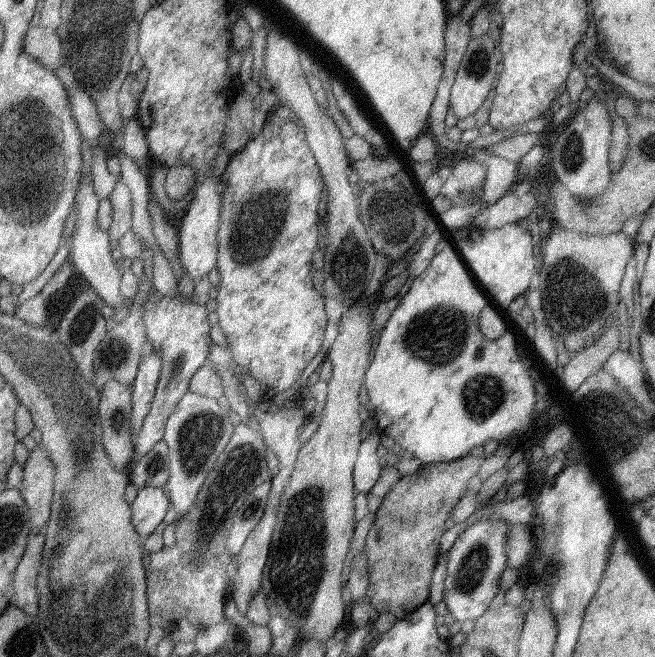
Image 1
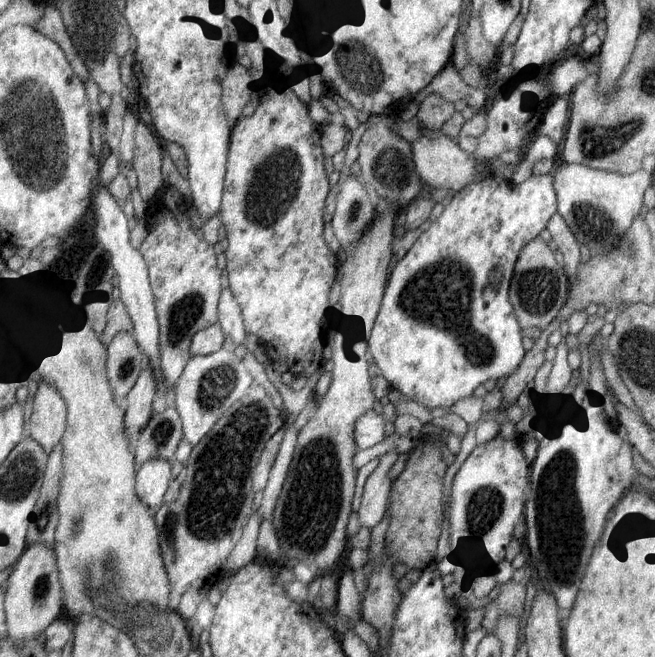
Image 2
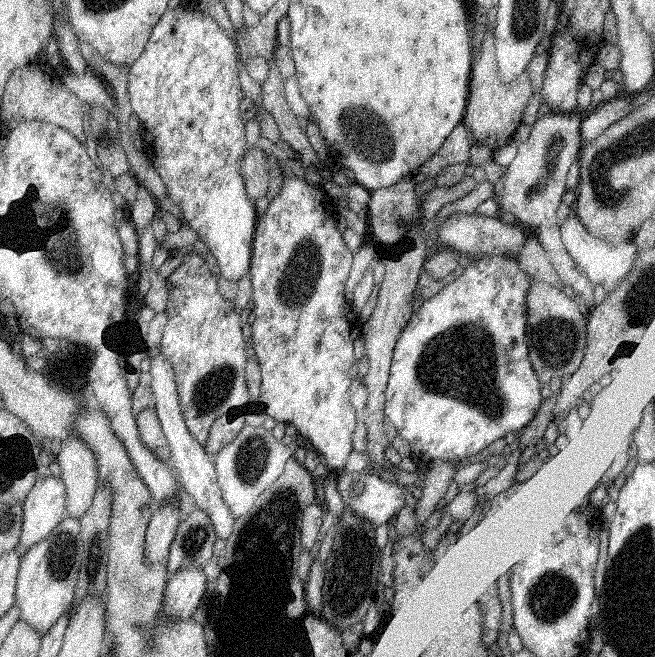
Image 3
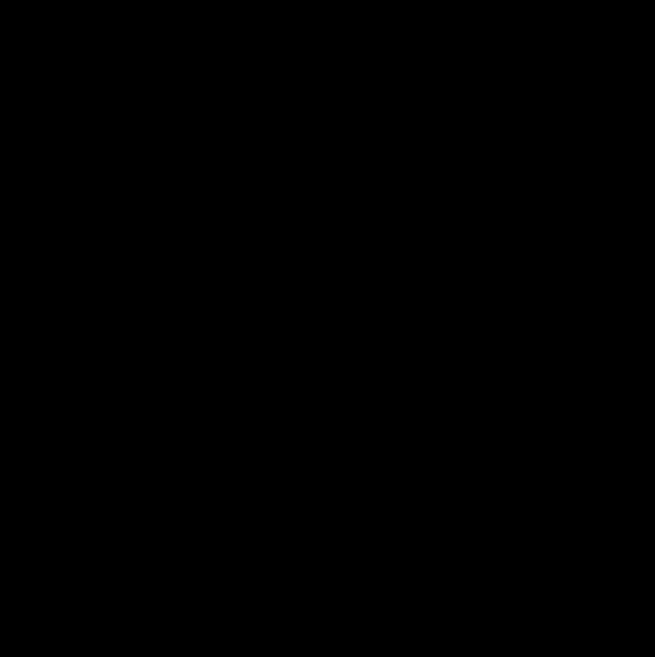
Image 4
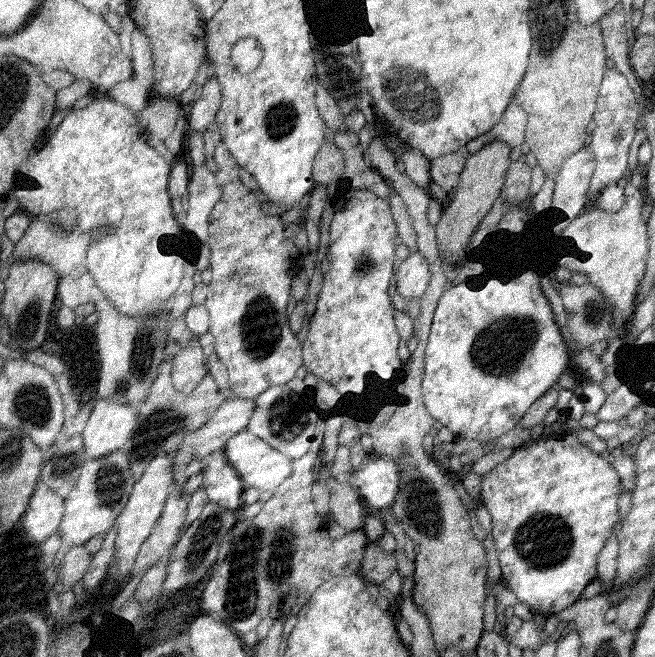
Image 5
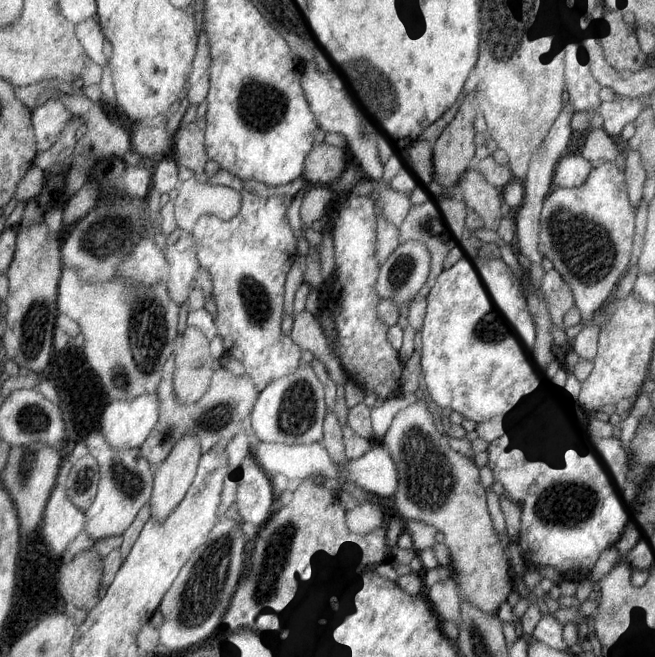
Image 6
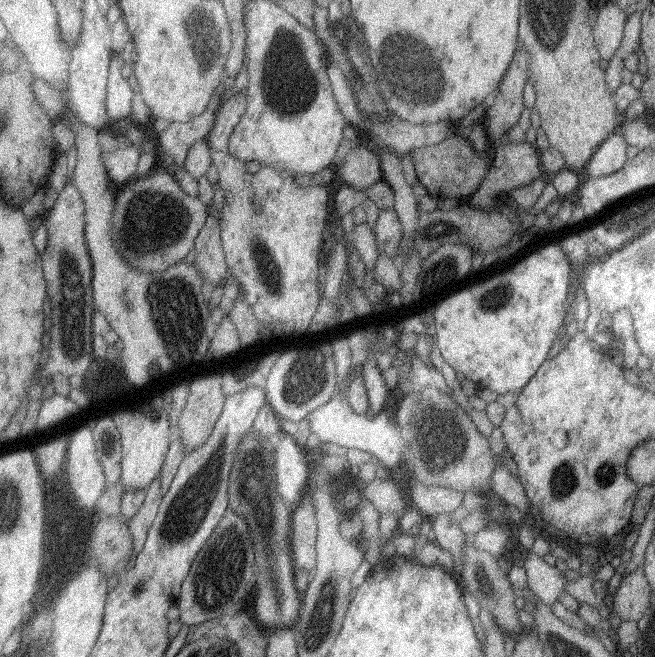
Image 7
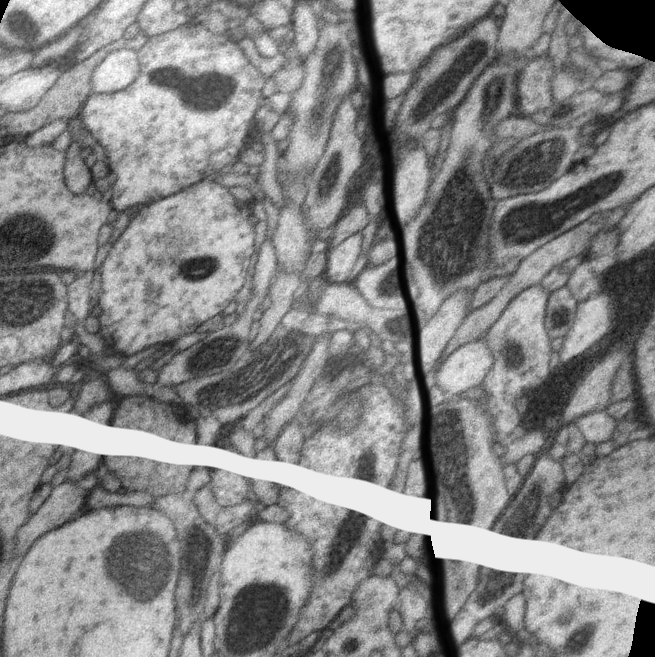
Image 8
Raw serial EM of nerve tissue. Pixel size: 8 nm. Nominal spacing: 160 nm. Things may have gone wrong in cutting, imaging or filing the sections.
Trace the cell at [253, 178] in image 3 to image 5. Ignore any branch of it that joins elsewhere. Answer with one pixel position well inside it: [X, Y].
[330, 164]

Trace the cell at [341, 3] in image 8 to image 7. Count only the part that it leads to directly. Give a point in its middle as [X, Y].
[493, 636]

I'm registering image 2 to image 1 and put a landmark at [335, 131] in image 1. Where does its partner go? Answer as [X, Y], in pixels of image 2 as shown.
[322, 95]

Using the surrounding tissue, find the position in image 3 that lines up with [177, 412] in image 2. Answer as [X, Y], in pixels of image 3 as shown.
[206, 497]

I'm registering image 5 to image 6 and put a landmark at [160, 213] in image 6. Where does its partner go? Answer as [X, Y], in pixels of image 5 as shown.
[176, 205]

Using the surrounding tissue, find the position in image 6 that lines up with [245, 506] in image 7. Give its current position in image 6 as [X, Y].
[231, 536]

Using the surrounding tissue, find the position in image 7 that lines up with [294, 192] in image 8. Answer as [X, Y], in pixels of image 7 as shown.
[441, 419]

